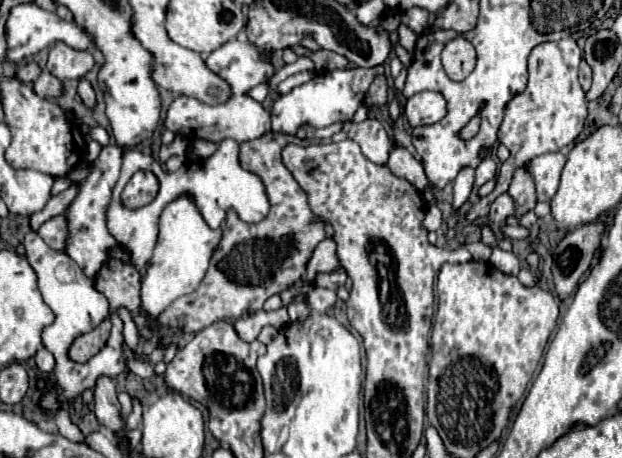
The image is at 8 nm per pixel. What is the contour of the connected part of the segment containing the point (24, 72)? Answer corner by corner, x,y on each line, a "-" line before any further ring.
26,63
16,75
18,75
18,79
20,81
24,81
24,83
32,83
32,81
36,81
38,79
38,75
42,73
42,69
40,69
40,65
38,63

